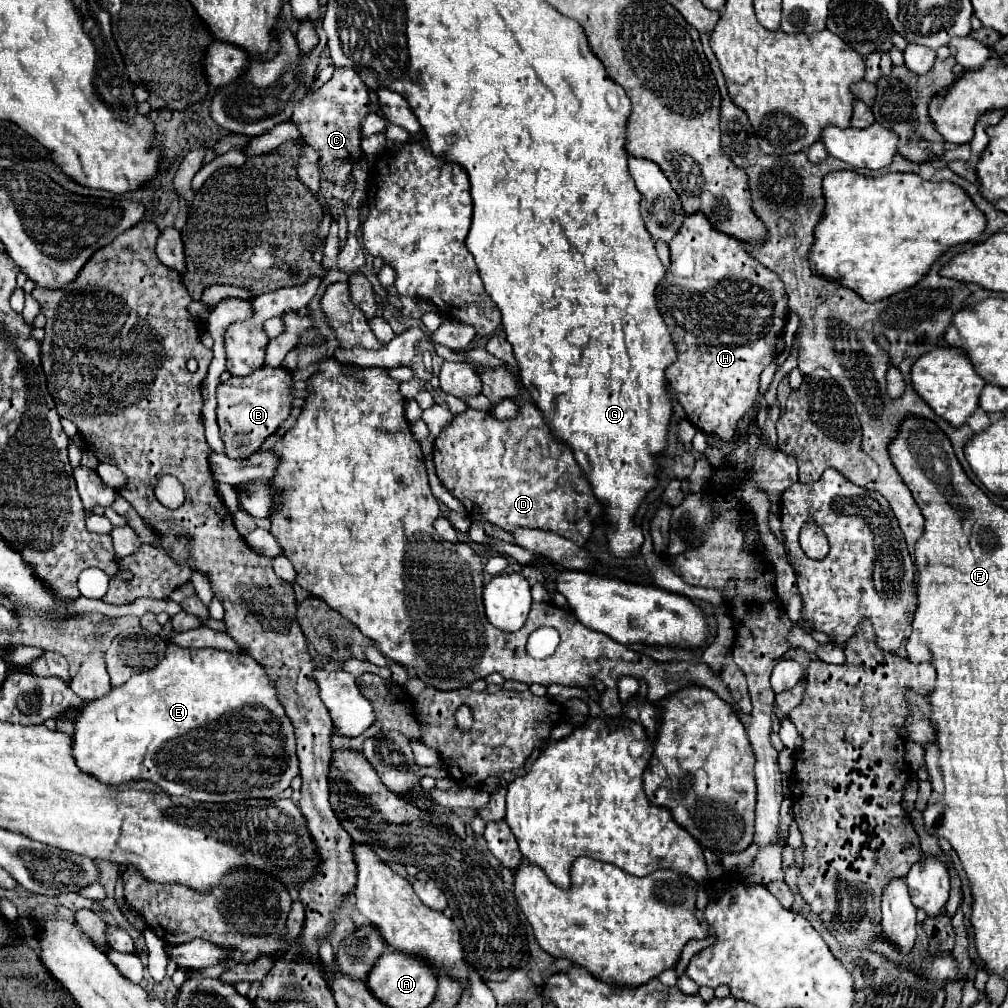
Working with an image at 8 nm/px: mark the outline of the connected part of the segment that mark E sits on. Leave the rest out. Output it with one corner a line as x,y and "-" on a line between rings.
168,644
164,660
146,672
134,674
130,682
112,688
110,694
88,702
76,722
72,732
72,756
78,764
78,768
94,778
98,778
102,784
122,784
130,780
150,780
170,796
186,796
194,802
234,802
234,800
248,800
248,798
276,798
280,792
284,792
292,778
298,776
298,756
296,756
296,738
294,738
294,726
290,726
290,718
282,714
282,706
278,706
278,698
274,698
274,690
270,690
270,682
266,682
266,674
262,674
262,666
254,662
248,654
230,654
224,650
188,650
180,648
176,644

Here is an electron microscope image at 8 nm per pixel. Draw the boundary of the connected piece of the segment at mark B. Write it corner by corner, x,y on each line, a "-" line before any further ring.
262,366
248,376
230,376
218,386
216,418
220,438
228,458
246,460
260,450
264,440
274,434
292,410
292,372
284,366

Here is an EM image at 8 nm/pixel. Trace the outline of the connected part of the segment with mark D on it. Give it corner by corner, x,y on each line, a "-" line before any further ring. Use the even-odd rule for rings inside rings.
516,400
518,416
510,420
498,420
488,410
468,408
464,414
454,416
448,426
440,430
434,440
434,466
442,486
456,496
466,508
468,516
480,514
486,522
514,532
516,528
540,528
554,532
562,538
582,546
594,528
594,518
602,512
600,502
594,498
590,484
572,456
570,446
554,440
546,426
542,412
530,400

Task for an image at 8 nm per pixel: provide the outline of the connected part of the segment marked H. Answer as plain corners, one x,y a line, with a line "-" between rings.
702,212
686,214
678,234
670,240
670,270
660,280
658,310
674,338
678,360
666,370
668,384
674,398
686,410
688,420
722,440
732,440
738,422
746,412
754,408
758,396
758,380
766,364
770,364
778,332
784,328
784,316
788,312
786,292
782,280
772,270
766,270
754,260
742,246
742,242
718,232

